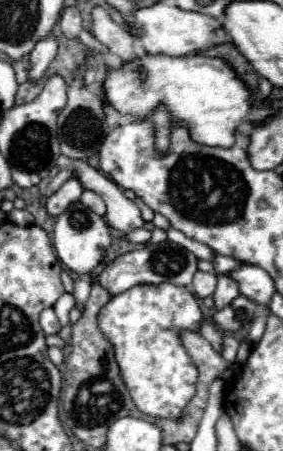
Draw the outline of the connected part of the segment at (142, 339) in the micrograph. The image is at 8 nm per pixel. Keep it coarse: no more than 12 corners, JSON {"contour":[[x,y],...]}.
{"contour":[[135,286],[99,312],[135,406],[177,418],[197,368],[191,290]]}

